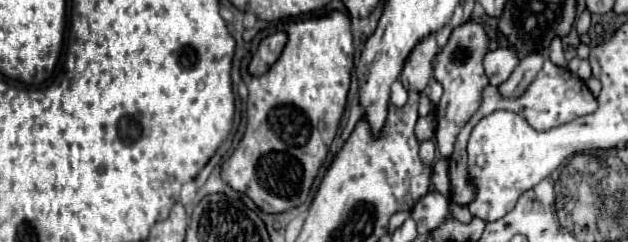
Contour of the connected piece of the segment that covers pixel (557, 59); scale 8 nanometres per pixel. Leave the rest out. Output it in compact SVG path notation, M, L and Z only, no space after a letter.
M553 38L551 46L549 46L549 58L557 66L567 66L567 60L563 58L563 50L561 50L561 38Z

